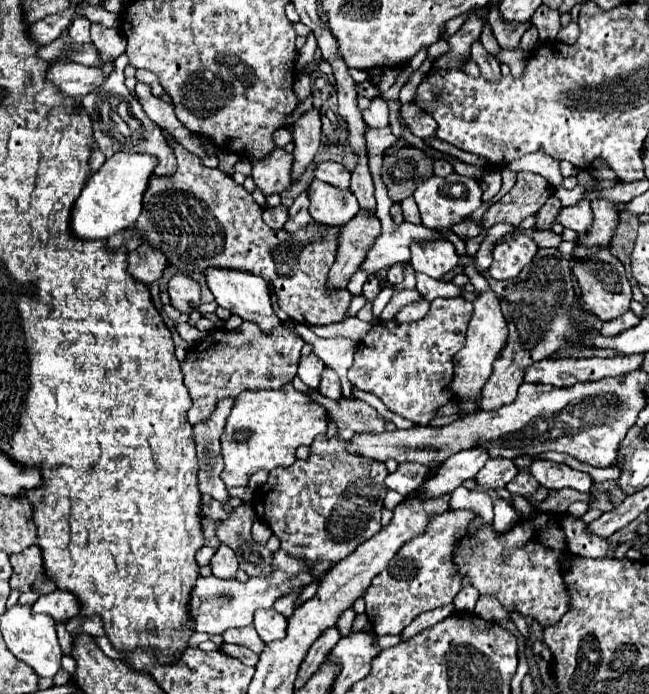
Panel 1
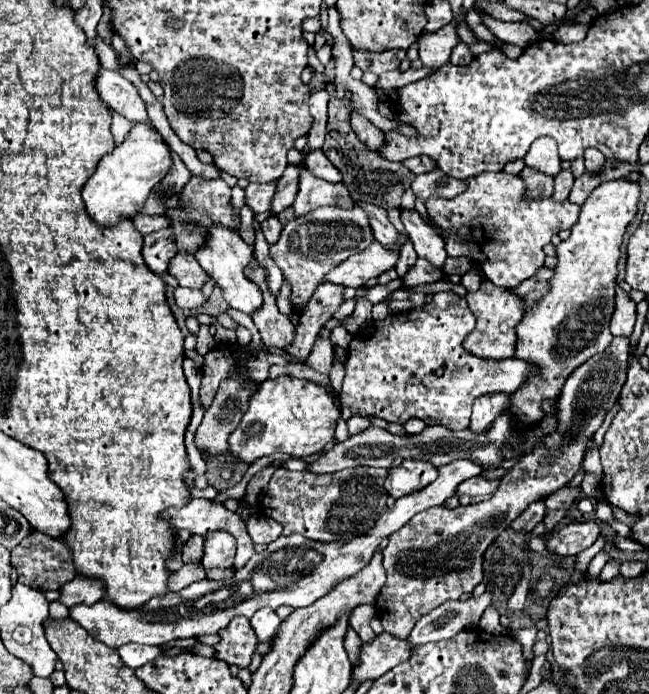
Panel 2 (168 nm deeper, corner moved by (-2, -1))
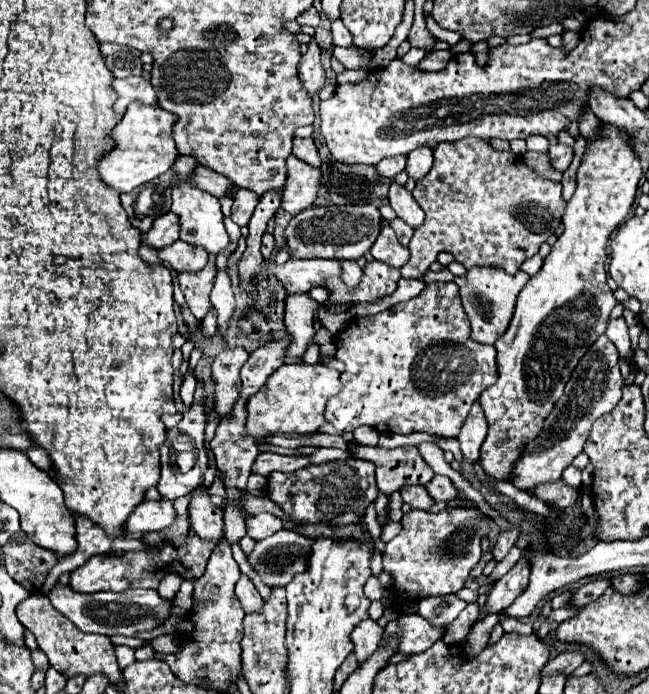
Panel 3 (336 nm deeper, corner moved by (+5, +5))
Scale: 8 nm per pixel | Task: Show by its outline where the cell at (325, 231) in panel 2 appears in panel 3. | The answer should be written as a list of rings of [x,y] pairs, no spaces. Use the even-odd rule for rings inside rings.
[[[312,205],[294,215],[284,231],[290,257],[296,259],[360,259],[380,231],[380,213],[372,205]]]

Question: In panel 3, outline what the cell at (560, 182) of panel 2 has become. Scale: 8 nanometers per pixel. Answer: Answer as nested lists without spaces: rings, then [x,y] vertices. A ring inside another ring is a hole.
[[[552,145],[550,151],[550,161],[552,161],[552,167],[560,173],[564,173],[572,161],[572,147],[566,147],[566,145]]]

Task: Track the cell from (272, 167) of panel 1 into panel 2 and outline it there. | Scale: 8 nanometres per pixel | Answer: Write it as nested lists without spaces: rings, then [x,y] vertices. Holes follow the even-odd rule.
[[[249,183],[245,189],[245,205],[255,213],[265,213],[271,207],[271,197],[277,183]]]

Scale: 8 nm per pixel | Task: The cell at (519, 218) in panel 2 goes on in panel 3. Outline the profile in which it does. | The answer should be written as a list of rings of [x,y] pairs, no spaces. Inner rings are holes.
[[[472,137],[452,145],[438,145],[434,151],[432,171],[428,177],[416,183],[412,195],[424,209],[426,221],[420,229],[414,231],[414,237],[408,245],[410,259],[400,269],[404,279],[420,279],[436,261],[440,251],[450,251],[454,259],[466,269],[498,267],[508,275],[516,275],[520,265],[536,255],[538,247],[556,231],[566,209],[566,201],[562,199],[562,185],[558,181],[536,177],[512,151],[496,151],[484,141],[472,141]]]

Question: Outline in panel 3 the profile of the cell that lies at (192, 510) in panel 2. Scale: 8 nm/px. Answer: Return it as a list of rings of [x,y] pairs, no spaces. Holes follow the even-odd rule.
[[[160,499],[160,501],[144,501],[144,505],[140,505],[140,509],[136,509],[136,513],[132,513],[132,517],[128,517],[128,533],[134,531],[162,531],[168,525],[172,525],[176,521],[176,509],[174,509],[174,501],[168,499]]]

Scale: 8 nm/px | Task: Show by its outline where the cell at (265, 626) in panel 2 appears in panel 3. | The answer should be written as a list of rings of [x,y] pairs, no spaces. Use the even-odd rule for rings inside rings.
[[[242,575],[242,577],[238,579],[238,583],[236,583],[236,597],[238,597],[240,603],[244,605],[246,615],[250,615],[250,613],[258,613],[258,611],[262,609],[262,605],[264,605],[260,593],[256,591],[254,583],[252,583],[246,575]]]

